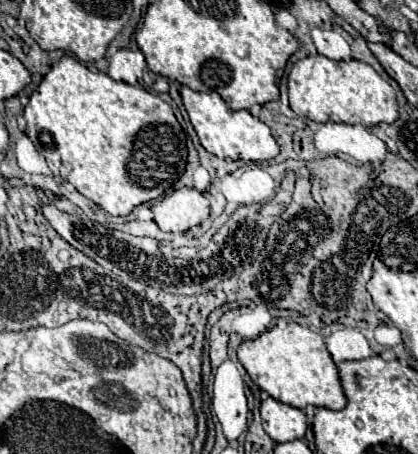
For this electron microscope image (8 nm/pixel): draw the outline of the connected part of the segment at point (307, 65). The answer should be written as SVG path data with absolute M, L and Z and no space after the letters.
M307 56L293 64L289 78L289 104L299 116L315 122L345 122L361 126L391 124L397 120L395 90L369 64L361 60L335 62L325 56Z

